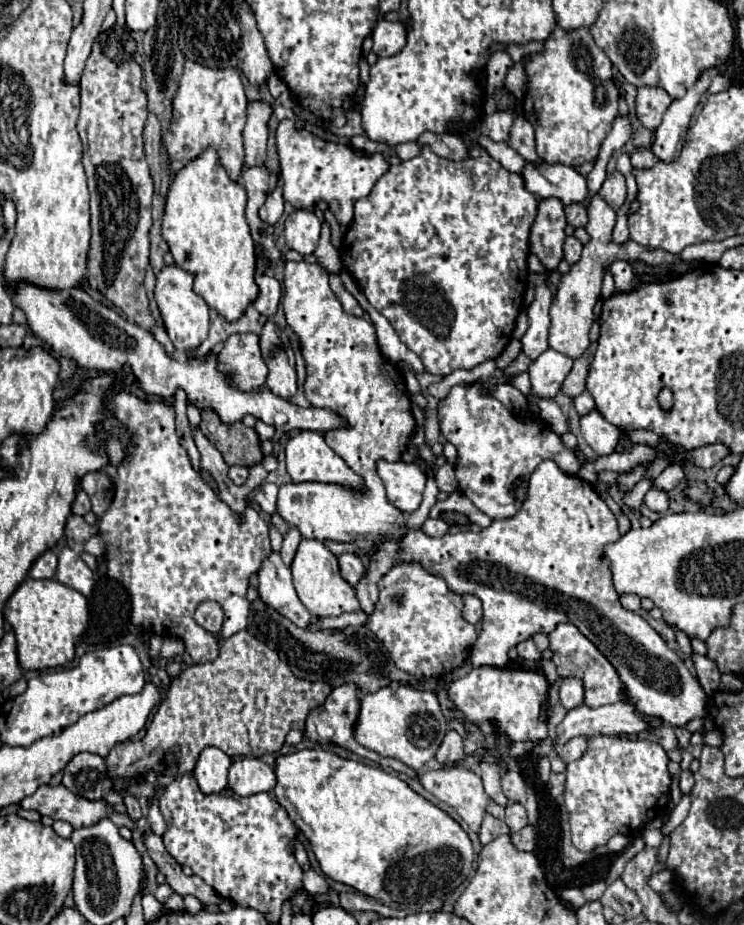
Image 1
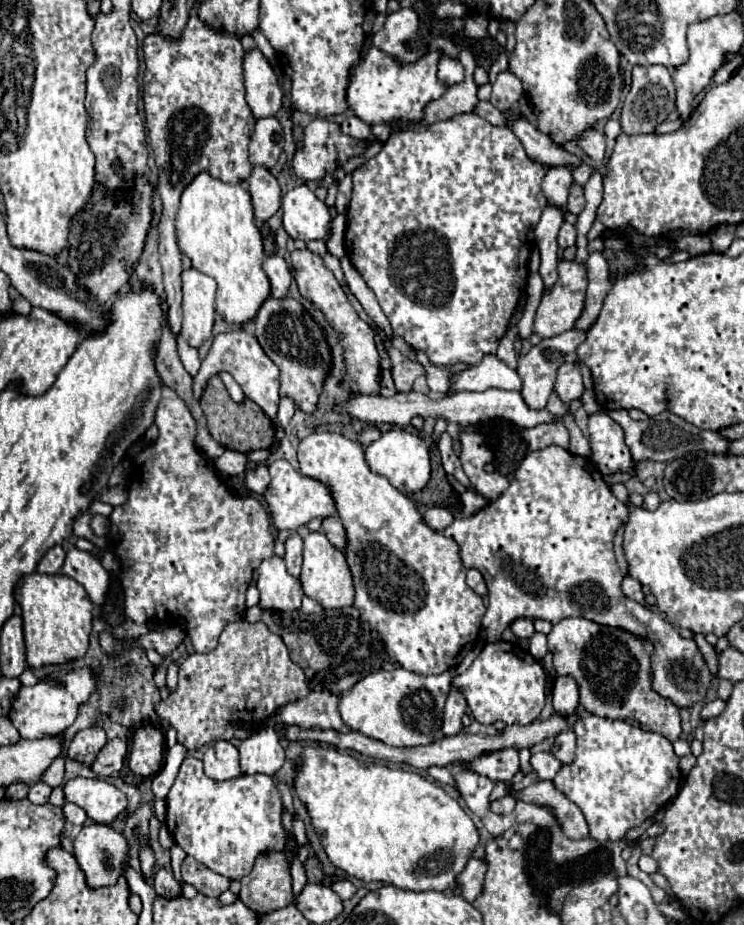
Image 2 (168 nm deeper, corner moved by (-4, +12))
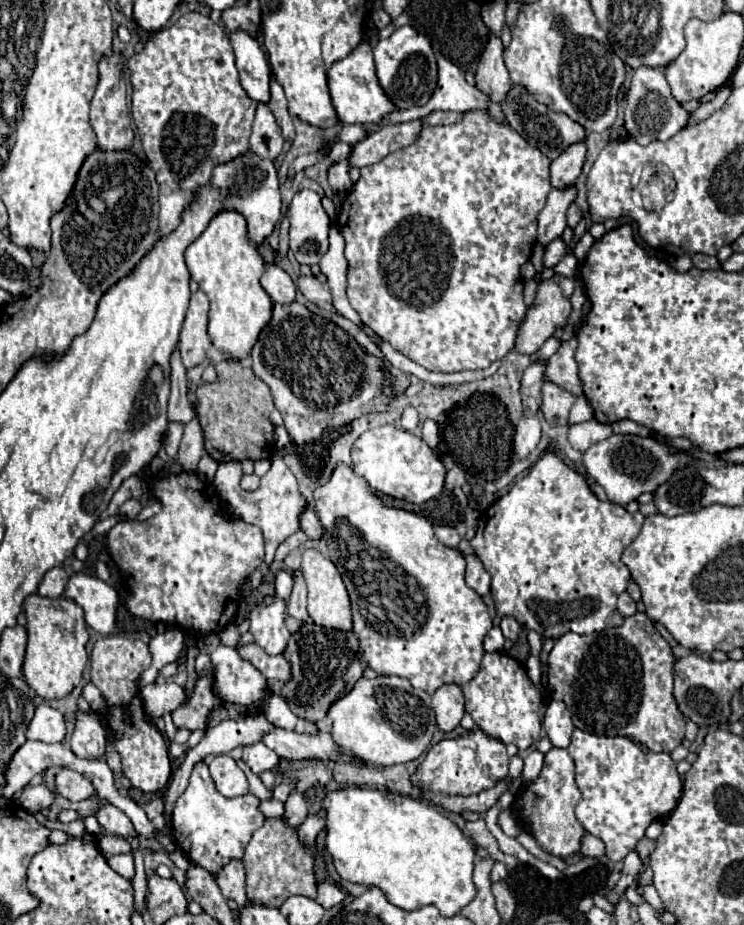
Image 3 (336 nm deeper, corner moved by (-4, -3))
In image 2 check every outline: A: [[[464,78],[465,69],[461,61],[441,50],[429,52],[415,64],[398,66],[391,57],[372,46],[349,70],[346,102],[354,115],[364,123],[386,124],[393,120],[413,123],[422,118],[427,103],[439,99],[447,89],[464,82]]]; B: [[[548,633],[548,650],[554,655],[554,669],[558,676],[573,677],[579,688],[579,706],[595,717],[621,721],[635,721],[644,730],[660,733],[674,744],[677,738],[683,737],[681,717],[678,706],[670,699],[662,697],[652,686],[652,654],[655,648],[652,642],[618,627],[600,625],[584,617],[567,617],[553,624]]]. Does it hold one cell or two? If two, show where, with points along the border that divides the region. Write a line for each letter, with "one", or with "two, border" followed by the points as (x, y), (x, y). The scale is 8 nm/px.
A: two, border (441, 52), (437, 58), (436, 75), (448, 88)
B: one

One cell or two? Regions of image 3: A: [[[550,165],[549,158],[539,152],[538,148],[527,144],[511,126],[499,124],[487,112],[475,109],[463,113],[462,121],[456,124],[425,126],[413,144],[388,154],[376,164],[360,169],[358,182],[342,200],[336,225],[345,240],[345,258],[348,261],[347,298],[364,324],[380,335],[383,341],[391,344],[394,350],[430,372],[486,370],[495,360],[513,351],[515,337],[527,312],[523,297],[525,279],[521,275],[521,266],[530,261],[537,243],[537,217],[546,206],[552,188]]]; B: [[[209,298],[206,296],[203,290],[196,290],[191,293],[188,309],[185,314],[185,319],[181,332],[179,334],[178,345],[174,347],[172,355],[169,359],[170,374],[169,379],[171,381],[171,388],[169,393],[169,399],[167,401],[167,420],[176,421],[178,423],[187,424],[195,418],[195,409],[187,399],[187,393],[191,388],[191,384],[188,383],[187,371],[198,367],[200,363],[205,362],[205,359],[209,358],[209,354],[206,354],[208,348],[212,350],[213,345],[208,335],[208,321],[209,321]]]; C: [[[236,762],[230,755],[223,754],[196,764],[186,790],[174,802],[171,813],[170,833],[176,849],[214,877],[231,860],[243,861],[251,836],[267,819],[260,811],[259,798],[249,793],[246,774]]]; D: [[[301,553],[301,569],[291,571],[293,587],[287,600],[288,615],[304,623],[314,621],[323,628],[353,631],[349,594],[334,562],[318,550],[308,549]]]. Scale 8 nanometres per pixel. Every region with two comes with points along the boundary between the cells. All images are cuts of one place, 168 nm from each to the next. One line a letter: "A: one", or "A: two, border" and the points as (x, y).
A: one
B: two, border (178, 344), (182, 365), (187, 370)
C: two, border (206, 762), (211, 780), (221, 793), (228, 797), (249, 793)
D: two, border (301, 568), (306, 585), (306, 611), (309, 619)

